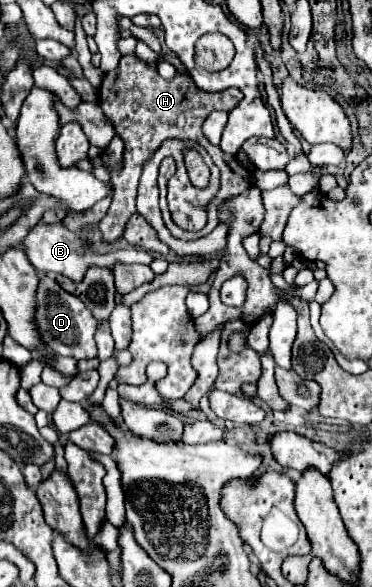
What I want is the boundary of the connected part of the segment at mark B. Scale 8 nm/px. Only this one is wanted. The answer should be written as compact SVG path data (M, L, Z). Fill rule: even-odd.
M39 223L35 229L29 231L29 237L25 237L25 253L31 261L31 265L39 271L39 273L59 273L59 275L65 275L69 277L71 281L79 283L85 275L85 271L93 265L97 267L109 267L113 268L115 263L123 264L145 264L150 265L153 261L153 257L145 250L141 249L123 249L109 254L100 255L93 253L87 243L73 231L69 231L65 225L57 223L57 225L45 225L45 223Z

